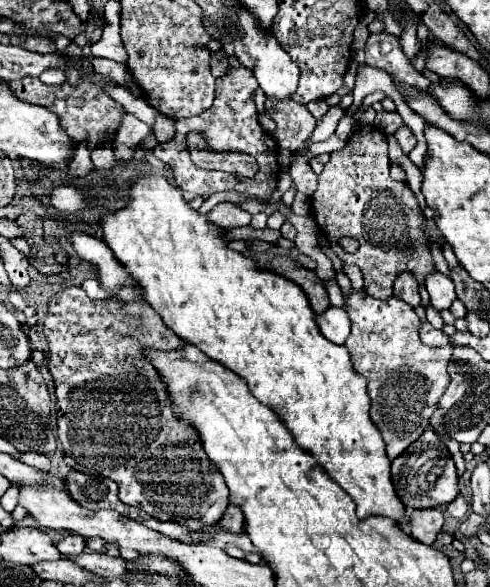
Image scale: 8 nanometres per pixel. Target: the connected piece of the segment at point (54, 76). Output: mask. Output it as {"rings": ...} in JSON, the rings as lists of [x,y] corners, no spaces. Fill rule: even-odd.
{"rings":[[[49,69],[43,72],[39,81],[43,81],[45,85],[61,85],[61,83],[65,83],[66,76],[60,69]]]}

